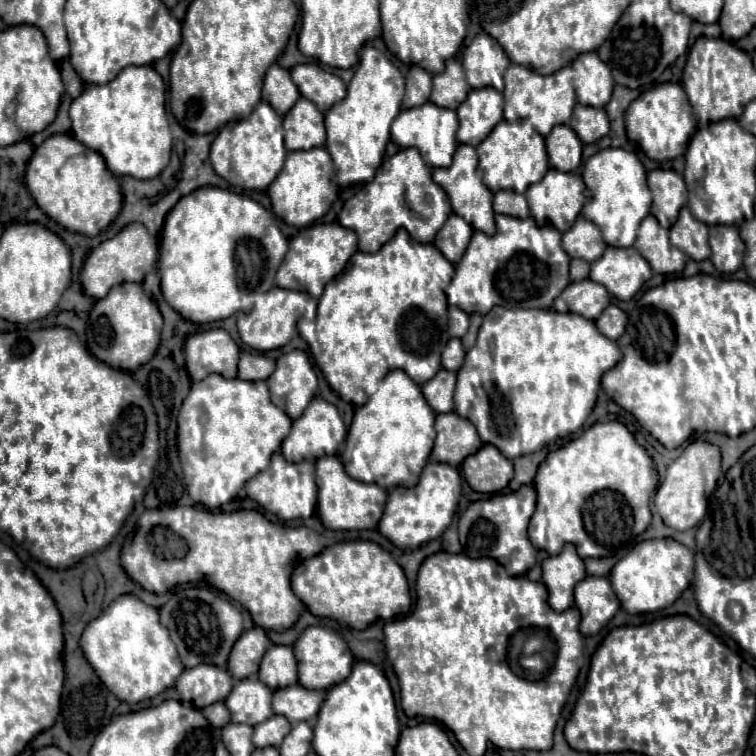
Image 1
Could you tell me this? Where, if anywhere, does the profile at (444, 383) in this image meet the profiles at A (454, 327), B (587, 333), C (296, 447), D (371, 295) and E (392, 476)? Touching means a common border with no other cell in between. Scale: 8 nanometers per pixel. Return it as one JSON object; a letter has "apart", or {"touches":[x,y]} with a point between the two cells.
{"A":"apart","B":{"touches":[454,391]},"C":"apart","D":{"touches":[432,377]},"E":{"touches":[426,401]}}

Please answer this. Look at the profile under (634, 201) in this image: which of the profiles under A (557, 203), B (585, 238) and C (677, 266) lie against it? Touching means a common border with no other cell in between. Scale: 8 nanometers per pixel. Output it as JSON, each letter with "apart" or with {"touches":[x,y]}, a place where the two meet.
{"A":{"touches":[586,193]},"B":{"touches":[597,227]},"C":{"touches":[638,227]}}

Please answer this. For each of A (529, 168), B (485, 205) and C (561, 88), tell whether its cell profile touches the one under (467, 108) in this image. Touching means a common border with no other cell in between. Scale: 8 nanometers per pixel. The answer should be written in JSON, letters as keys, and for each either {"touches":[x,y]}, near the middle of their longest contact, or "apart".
{"A":{"touches":[489,133]},"B":{"touches":[467,143]},"C":{"touches":[503,106]}}

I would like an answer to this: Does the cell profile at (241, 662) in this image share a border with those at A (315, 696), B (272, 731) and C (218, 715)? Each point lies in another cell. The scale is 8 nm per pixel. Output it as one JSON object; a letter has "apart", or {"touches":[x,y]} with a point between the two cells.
{"A":"apart","B":"apart","C":"apart"}

